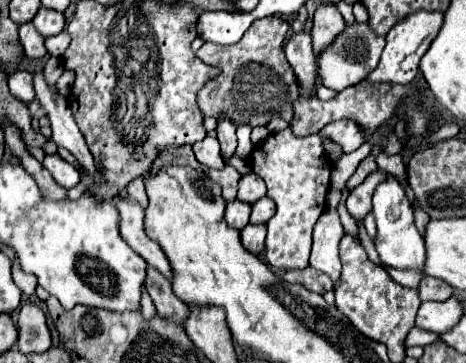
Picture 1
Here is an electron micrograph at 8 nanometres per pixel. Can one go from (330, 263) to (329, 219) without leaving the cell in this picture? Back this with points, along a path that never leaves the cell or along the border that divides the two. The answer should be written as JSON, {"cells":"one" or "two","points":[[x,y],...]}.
{"cells":"one","points":[[333,241]]}

